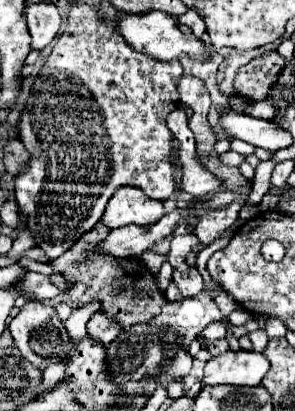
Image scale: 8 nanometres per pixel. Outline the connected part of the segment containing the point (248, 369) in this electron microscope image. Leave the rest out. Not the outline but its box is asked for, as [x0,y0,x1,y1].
[204,351,268,385]

